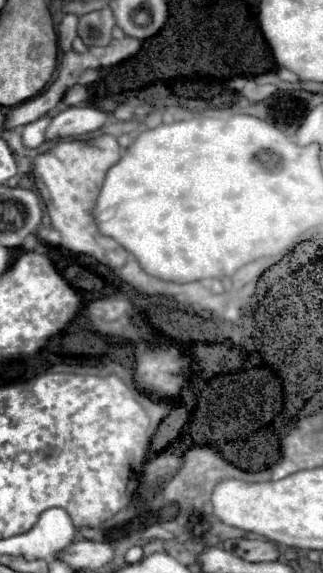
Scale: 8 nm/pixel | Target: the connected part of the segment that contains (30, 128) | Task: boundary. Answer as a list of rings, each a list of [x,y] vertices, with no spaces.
[[[42,117],[42,119],[34,121],[34,123],[28,123],[24,127],[24,131],[22,131],[24,147],[28,147],[28,149],[40,147],[44,143],[44,131],[46,131],[48,123],[50,123],[50,117]]]

